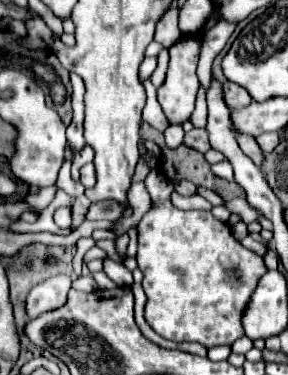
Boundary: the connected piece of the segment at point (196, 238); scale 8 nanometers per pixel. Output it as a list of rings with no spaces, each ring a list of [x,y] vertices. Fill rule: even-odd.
[[[152,170],[148,174],[148,178],[144,180],[144,186],[154,202],[154,206],[142,216],[142,220],[138,222],[138,268],[144,272],[144,280],[142,280],[142,286],[144,286],[144,292],[148,296],[148,302],[146,302],[146,322],[164,338],[170,338],[170,340],[176,340],[176,342],[200,342],[204,344],[206,348],[212,348],[212,346],[220,346],[220,344],[226,344],[226,346],[232,346],[238,338],[244,336],[242,332],[242,312],[246,310],[246,304],[250,300],[250,296],[254,294],[254,288],[258,286],[258,280],[268,272],[266,264],[264,264],[264,258],[258,256],[256,252],[244,248],[232,234],[230,234],[230,226],[216,220],[212,216],[212,212],[208,210],[180,210],[176,208],[172,202],[170,202],[170,192],[174,190],[174,186],[170,184],[170,180],[166,180],[158,170]]]

